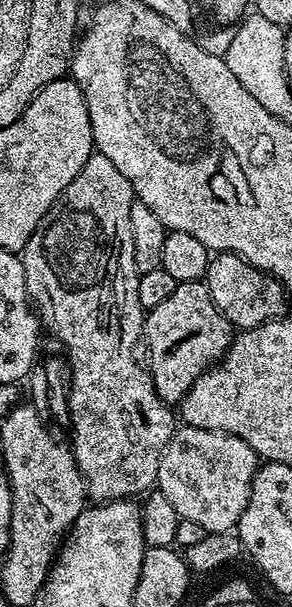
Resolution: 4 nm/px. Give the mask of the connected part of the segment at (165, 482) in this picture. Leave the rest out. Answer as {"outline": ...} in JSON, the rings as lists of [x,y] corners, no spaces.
{"outline":[[[181,426],[174,431],[169,444],[163,450],[159,462],[159,474],[156,487],[175,506],[178,517],[187,522],[195,522],[203,526],[206,534],[210,532],[233,532],[239,518],[251,498],[251,482],[259,467],[259,458],[243,438],[235,434],[227,434],[223,430],[207,430],[206,428],[190,428]]]}

